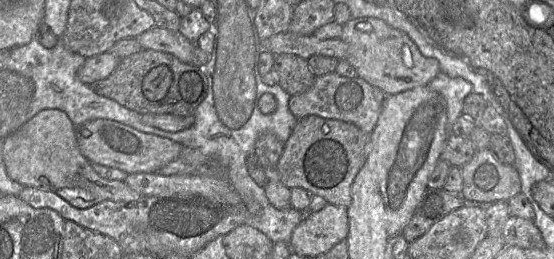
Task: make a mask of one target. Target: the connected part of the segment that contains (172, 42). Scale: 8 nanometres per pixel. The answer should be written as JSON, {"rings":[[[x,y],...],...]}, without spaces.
{"rings":[[[156,26],[135,39],[142,49],[170,53],[184,63],[192,63],[195,43],[189,41],[178,30],[172,31]]]}

